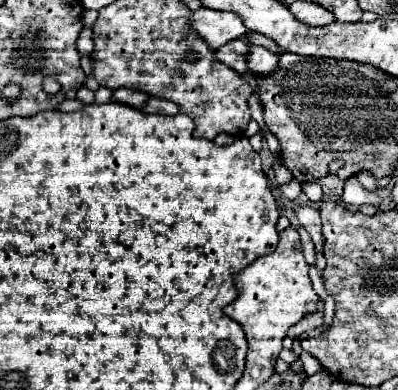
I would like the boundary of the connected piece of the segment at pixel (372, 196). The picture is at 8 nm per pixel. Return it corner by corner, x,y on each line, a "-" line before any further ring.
356,175
354,177
348,177
344,181
342,199
344,199
344,203
352,203
352,205
358,205
358,201
364,201
364,203
370,203
370,205
376,205
378,207
382,203
382,199
376,193
370,193
370,191
366,191
360,185
360,181
358,181

